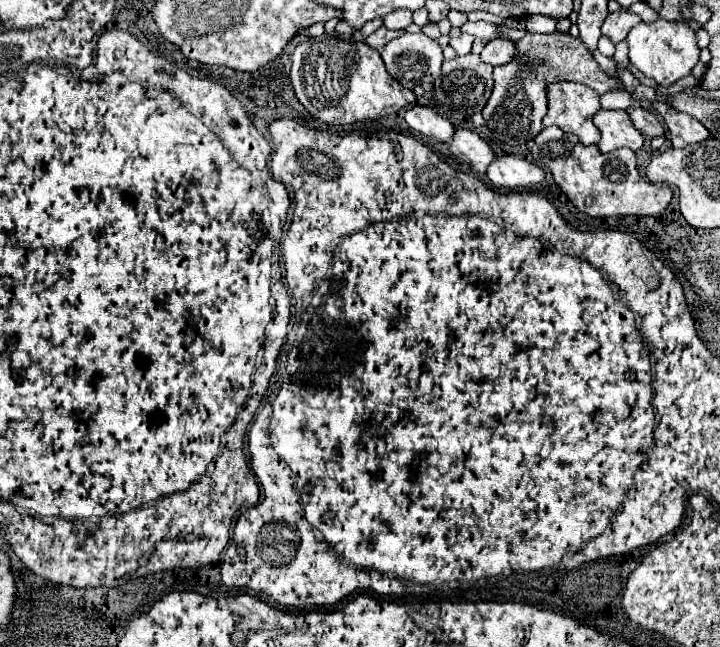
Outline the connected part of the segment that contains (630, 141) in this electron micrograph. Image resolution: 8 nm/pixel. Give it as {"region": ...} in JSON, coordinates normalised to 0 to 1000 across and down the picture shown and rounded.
{"region":[[[833,168],[825,178],[825,193],[833,202],[831,230],[833,236],[847,236],[861,227],[872,227],[878,233],[886,233],[892,227],[892,206],[878,193],[869,172],[842,172]]]}

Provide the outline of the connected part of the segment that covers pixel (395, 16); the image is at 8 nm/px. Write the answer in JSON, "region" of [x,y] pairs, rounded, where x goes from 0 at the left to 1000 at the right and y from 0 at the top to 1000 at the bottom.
{"region":[[[558,14],[558,17],[550,17],[550,20],[542,20],[539,26],[533,26],[533,39],[539,45],[561,45],[572,36],[572,20]]]}

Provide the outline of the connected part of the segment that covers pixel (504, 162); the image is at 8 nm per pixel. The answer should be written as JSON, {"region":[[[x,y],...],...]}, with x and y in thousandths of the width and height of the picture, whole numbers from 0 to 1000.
{"region":[[[717,240],[689,243],[683,249],[683,258],[678,258],[675,270],[678,270],[681,283],[694,292],[733,289],[733,286],[744,286],[756,277],[756,264],[747,255],[742,255],[731,246],[722,246]]]}

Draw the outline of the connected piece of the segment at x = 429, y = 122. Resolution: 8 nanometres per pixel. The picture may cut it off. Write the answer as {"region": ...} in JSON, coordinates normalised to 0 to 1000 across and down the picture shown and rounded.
{"region":[[[578,162],[578,165],[572,165],[572,168],[564,172],[561,184],[564,184],[564,190],[567,190],[575,202],[581,202],[581,206],[586,206],[586,209],[592,209],[592,212],[600,212],[600,215],[614,218],[614,221],[625,221],[625,218],[628,218],[628,206],[631,206],[628,190],[625,190],[622,184],[611,181],[611,178],[608,178],[603,168],[597,168],[597,165],[583,165],[583,162]]]}

